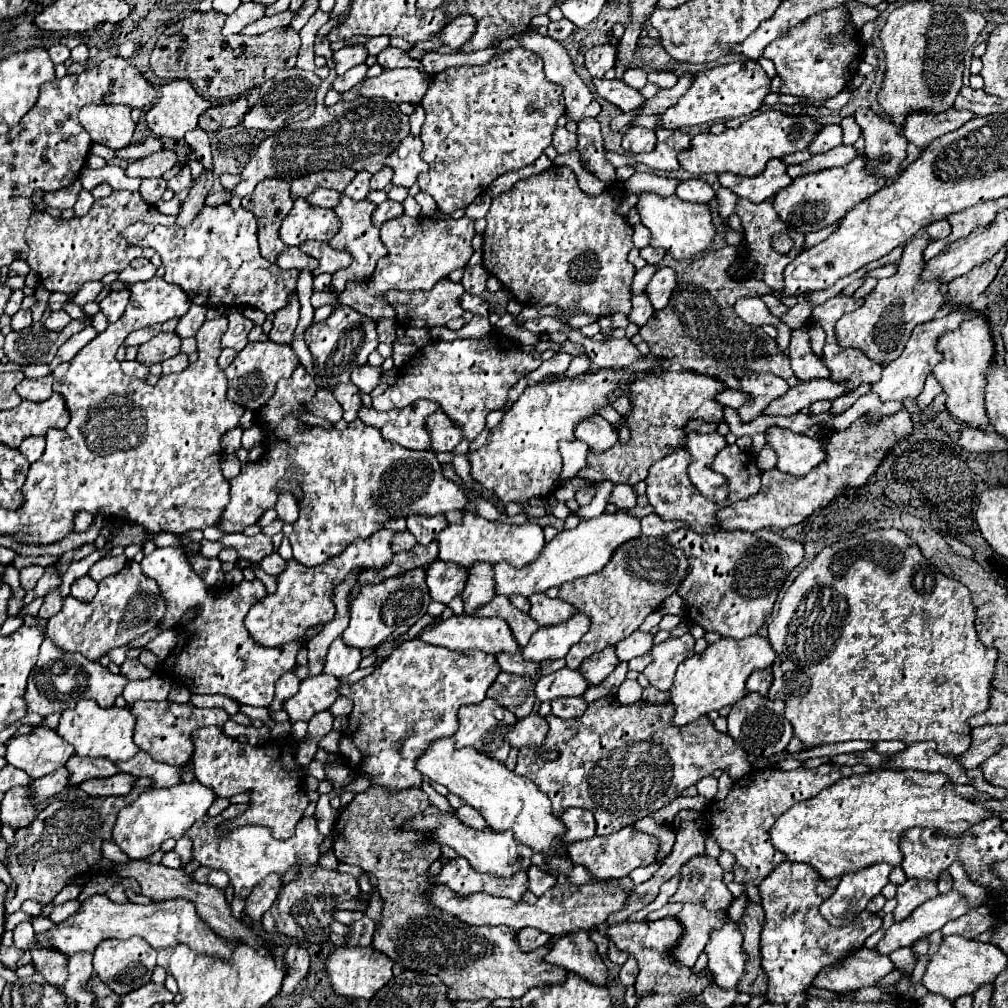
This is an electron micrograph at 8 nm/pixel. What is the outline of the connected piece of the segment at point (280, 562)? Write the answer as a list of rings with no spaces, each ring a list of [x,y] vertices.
[[[273,552],[259,566],[261,566],[261,570],[265,570],[271,576],[279,576],[285,570],[285,560],[279,556],[279,552]]]

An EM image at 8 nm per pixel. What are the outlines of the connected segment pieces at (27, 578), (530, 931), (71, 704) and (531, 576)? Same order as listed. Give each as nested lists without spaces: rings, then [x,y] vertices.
[[[37,564],[23,568],[21,570],[21,586],[23,586],[23,590],[25,592],[33,590],[35,584],[37,584],[37,580],[43,576],[43,572],[45,572],[45,568],[43,566],[37,566]]]
[[[525,928],[525,930],[517,932],[517,940],[519,940],[519,948],[523,952],[531,952],[539,946],[547,946],[551,942],[551,936],[545,936],[545,932],[537,932],[535,928]]]
[[[45,638],[39,650],[39,660],[27,680],[27,690],[25,690],[27,712],[49,716],[53,712],[75,708],[75,702],[81,698],[95,700],[101,708],[109,708],[115,704],[115,698],[123,692],[127,682],[129,680],[125,680],[125,676],[111,674],[99,662],[89,662],[79,652],[65,652],[51,638]]]
[[[617,510],[613,514],[603,512],[601,516],[593,520],[581,522],[573,530],[559,532],[549,544],[545,544],[539,558],[523,568],[513,568],[507,562],[495,564],[493,570],[495,570],[495,580],[497,580],[497,594],[507,596],[507,598],[513,594],[531,596],[537,592],[545,592],[551,586],[561,586],[563,582],[571,582],[575,578],[583,578],[583,576],[599,572],[601,568],[605,568],[605,564],[613,558],[615,550],[623,542],[643,536],[639,522],[641,518],[629,516],[625,510]]]

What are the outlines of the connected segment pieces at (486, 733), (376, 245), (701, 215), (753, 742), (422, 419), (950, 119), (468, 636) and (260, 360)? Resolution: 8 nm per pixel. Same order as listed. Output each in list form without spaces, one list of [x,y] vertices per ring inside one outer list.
[[[485,698],[481,704],[473,704],[473,706],[463,706],[459,710],[459,730],[455,732],[455,744],[461,746],[475,746],[481,752],[505,762],[507,754],[509,754],[509,744],[505,742],[505,734],[513,730],[513,724],[517,722],[515,714],[509,712],[507,708],[503,708],[497,700],[493,698]]]
[[[347,196],[341,198],[341,204],[333,210],[335,216],[341,220],[341,230],[339,234],[329,242],[331,248],[335,250],[347,250],[351,256],[353,256],[353,262],[349,268],[341,270],[341,272],[335,272],[333,274],[333,280],[331,280],[331,292],[333,296],[337,298],[343,290],[345,290],[345,284],[349,280],[353,282],[367,282],[371,276],[373,276],[373,270],[375,270],[375,264],[379,258],[387,256],[385,252],[385,246],[381,244],[381,238],[379,238],[379,228],[373,226],[371,222],[371,214],[377,206],[367,202],[367,200],[361,200],[361,202],[355,202],[355,200],[349,200]]]
[[[641,192],[635,208],[641,216],[641,222],[651,230],[649,244],[665,248],[675,260],[691,260],[693,256],[703,254],[715,238],[715,226],[711,224],[711,212],[703,204],[683,202],[675,194],[669,198],[663,198],[655,192]]]
[[[757,692],[747,694],[737,704],[733,704],[731,714],[727,716],[729,722],[729,736],[745,750],[757,756],[771,756],[781,752],[793,738],[793,728],[789,720],[783,716],[785,704],[781,700],[769,700]]]
[[[417,400],[415,404],[409,404],[401,410],[389,410],[389,412],[377,412],[375,408],[361,406],[359,418],[381,430],[383,438],[393,440],[409,450],[429,450],[431,438],[427,432],[427,416],[439,410],[437,402],[433,400]]]
[[[949,108],[945,112],[929,112],[929,110],[909,110],[907,120],[901,126],[901,136],[909,142],[927,148],[935,138],[957,130],[961,124],[969,122],[973,116],[965,110]]]
[[[453,616],[449,620],[441,620],[433,628],[423,628],[417,634],[419,640],[433,644],[433,646],[443,646],[449,650],[481,650],[485,654],[497,654],[497,652],[517,652],[517,642],[513,640],[513,634],[509,632],[509,626],[501,618],[471,618],[471,616]]]
[[[249,342],[239,354],[237,358],[229,364],[229,368],[225,370],[227,380],[229,380],[229,388],[227,388],[227,398],[233,404],[243,406],[245,410],[253,410],[257,412],[259,408],[263,408],[267,404],[267,400],[273,396],[275,392],[275,384],[281,378],[291,378],[293,370],[299,366],[299,358],[295,356],[295,352],[291,348],[281,348],[279,344],[273,342]]]

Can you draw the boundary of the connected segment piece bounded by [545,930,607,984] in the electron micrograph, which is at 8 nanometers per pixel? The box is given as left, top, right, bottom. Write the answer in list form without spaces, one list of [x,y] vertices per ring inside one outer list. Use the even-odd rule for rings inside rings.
[[[571,932],[565,934],[557,940],[553,940],[551,950],[545,954],[545,960],[549,964],[561,966],[565,970],[571,970],[579,974],[581,978],[595,982],[595,984],[605,984],[607,982],[607,968],[597,954],[595,944],[591,942],[587,932]]]

